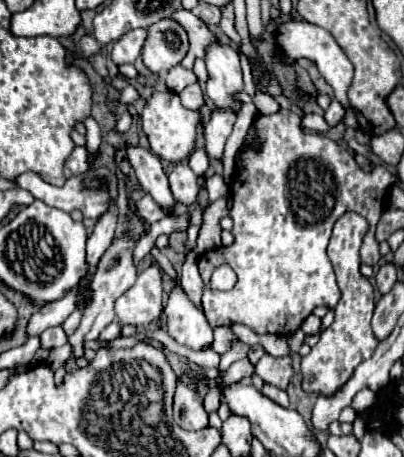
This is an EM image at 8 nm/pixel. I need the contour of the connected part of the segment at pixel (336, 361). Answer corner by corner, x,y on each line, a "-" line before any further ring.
345,212
333,226
333,234
327,246
327,256
333,264
337,284
341,288
341,300
333,308
335,312
333,324
321,334
319,342
301,360
301,374
303,374
301,386
307,394
315,392
321,396
335,396
351,380
355,368
373,354
379,342
371,330
371,314
375,308
373,286
369,278
365,278
359,272
359,266
361,266
359,246
361,246
365,230
367,230
365,218
361,218
355,212

